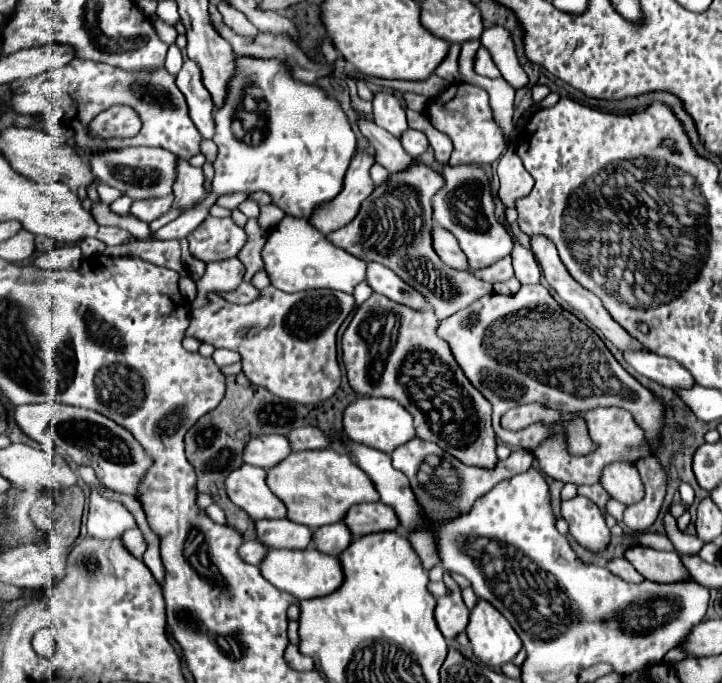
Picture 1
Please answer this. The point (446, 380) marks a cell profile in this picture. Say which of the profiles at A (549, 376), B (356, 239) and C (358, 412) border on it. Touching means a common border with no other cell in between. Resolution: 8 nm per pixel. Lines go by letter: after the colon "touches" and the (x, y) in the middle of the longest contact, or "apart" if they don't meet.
A: touches (468, 379)
B: touches (434, 313)
C: touches (400, 405)

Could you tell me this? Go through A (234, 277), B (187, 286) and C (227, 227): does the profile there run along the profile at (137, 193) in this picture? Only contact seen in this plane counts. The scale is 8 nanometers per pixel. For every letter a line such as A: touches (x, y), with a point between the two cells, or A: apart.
A: apart
B: apart
C: apart

